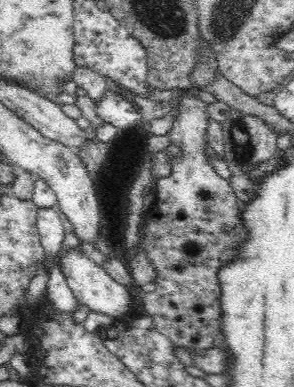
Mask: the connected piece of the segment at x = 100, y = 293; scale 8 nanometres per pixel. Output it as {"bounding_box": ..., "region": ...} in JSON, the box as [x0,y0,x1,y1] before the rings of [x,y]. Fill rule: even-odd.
{"bounding_box":[59,248,131,319],"region":[[[70,248],[59,258],[65,280],[77,300],[92,312],[107,314],[115,319],[125,317],[131,312],[131,294],[127,286],[116,282],[104,269],[89,259],[81,249]]]}

